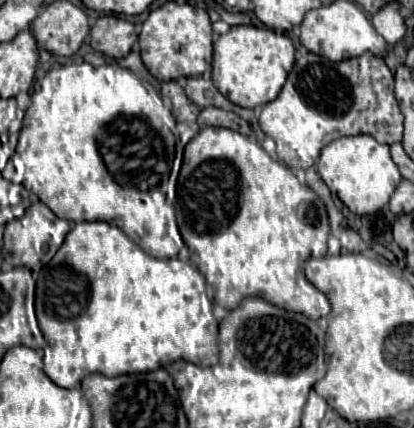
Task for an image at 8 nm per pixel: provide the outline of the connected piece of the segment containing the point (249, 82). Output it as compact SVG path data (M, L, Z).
M254 25L231 26L231 30L227 34L221 34L213 44L213 84L217 84L217 90L223 96L227 96L233 104L241 108L263 106L267 102L273 102L279 96L287 80L287 74L293 68L293 62L295 62L295 46L286 34L279 34L267 27L258 28Z

